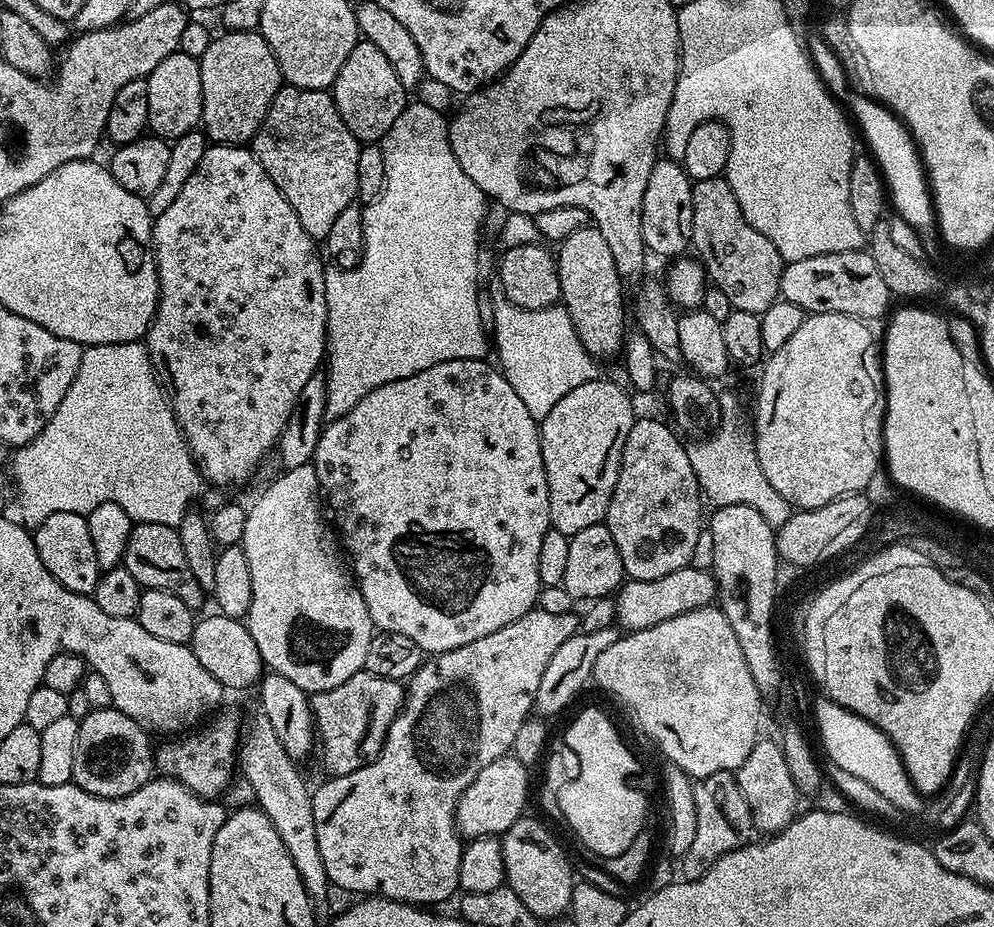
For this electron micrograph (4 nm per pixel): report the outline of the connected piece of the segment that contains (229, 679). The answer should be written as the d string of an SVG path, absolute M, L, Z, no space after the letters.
M219 614L201 615L194 626L190 647L194 658L198 658L198 662L202 662L205 670L210 670L210 674L214 674L216 681L223 684L225 689L259 685L265 675L266 665L260 657L258 642L254 642L244 620L235 620Z

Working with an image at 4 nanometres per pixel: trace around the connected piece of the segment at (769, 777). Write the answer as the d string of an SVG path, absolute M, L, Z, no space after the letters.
M757 739L754 750L746 754L746 762L742 762L742 766L736 769L734 775L750 806L753 829L757 833L764 832L760 834L775 834L796 819L798 793L794 778L790 774L790 766L786 766L783 747L777 741L775 744L772 740L764 739Z

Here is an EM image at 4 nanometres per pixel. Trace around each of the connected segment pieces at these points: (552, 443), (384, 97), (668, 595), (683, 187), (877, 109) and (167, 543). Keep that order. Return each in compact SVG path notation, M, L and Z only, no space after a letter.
M601 378L578 386L578 390L570 390L570 394L566 394L566 398L562 398L562 402L558 402L558 406L554 406L554 410L550 410L550 414L546 414L546 418L539 421L542 462L546 470L548 497L550 498L550 524L555 531L571 538L574 534L578 534L578 530L586 530L586 526L594 526L595 524L601 523L607 517L610 498L614 494L614 486L618 482L620 463L622 462L622 450L626 446L626 434L630 434L630 426L632 425L633 419L634 413L632 413L631 398L614 381Z
M361 39L350 50L350 58L342 62L342 70L338 70L338 78L333 82L330 89L332 101L336 103L338 114L342 114L342 122L354 134L357 140L361 142L380 142L384 135L394 126L394 121L398 119L398 114L402 114L406 103L406 90L402 82L398 82L398 74L394 74L394 66L390 66L390 61L382 55L382 50L374 46L369 40Z
M694 567L674 570L674 574L666 574L657 580L628 580L620 585L615 593L616 624L625 633L646 630L650 626L658 626L658 622L666 622L670 618L678 618L678 614L686 614L695 608L709 607L717 599L716 577L709 570L698 570Z
M672 158L657 159L654 170L650 170L650 178L646 181L646 194L642 194L642 238L645 249L656 256L672 256L676 258L692 242L692 186L694 180L684 171L683 163L672 161Z
M858 92L854 94L856 95L849 100L848 104L846 103L846 106L857 129L862 130L871 150L869 153L885 179L891 205L893 202L899 216L918 233L924 236L932 232L934 234L936 230L935 207L932 203L923 159L911 133L890 108L873 97L864 96L866 94Z
M158 522L133 523L132 533L126 542L122 567L130 570L130 574L134 574L141 589L166 590L166 594L174 594L174 598L182 598L182 602L186 602L186 606L190 606L193 610L200 610L206 600L206 594L198 578L190 574L190 565L186 562L186 553L182 551L182 538L179 531L170 526L162 526Z

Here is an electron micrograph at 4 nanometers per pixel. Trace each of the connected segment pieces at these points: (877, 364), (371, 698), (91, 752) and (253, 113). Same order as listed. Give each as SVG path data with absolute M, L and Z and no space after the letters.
M808 314L805 315L802 326L786 338L782 350L771 353L763 365L764 373L760 376L760 393L756 396L756 428L754 439L758 462L766 474L774 490L788 500L796 510L826 506L843 496L860 494L868 485L877 479L876 467L881 467L884 456L884 414L886 411L886 385L882 379L882 356L878 351L878 340L872 337L872 332L863 320L855 320L846 314Z
M365 670L346 678L342 686L311 693L314 732L327 775L345 776L378 758L384 739L394 718L403 708L405 699L406 688L401 681L379 677Z
M93 708L92 712L80 721L78 746L74 746L74 774L72 783L95 796L102 798L122 798L134 794L134 790L147 784L154 776L154 744L151 744L149 733L134 718L126 718L116 708Z
M259 31L217 35L206 54L199 56L202 74L202 131L212 144L244 146L255 136L260 123L282 87L280 67Z

